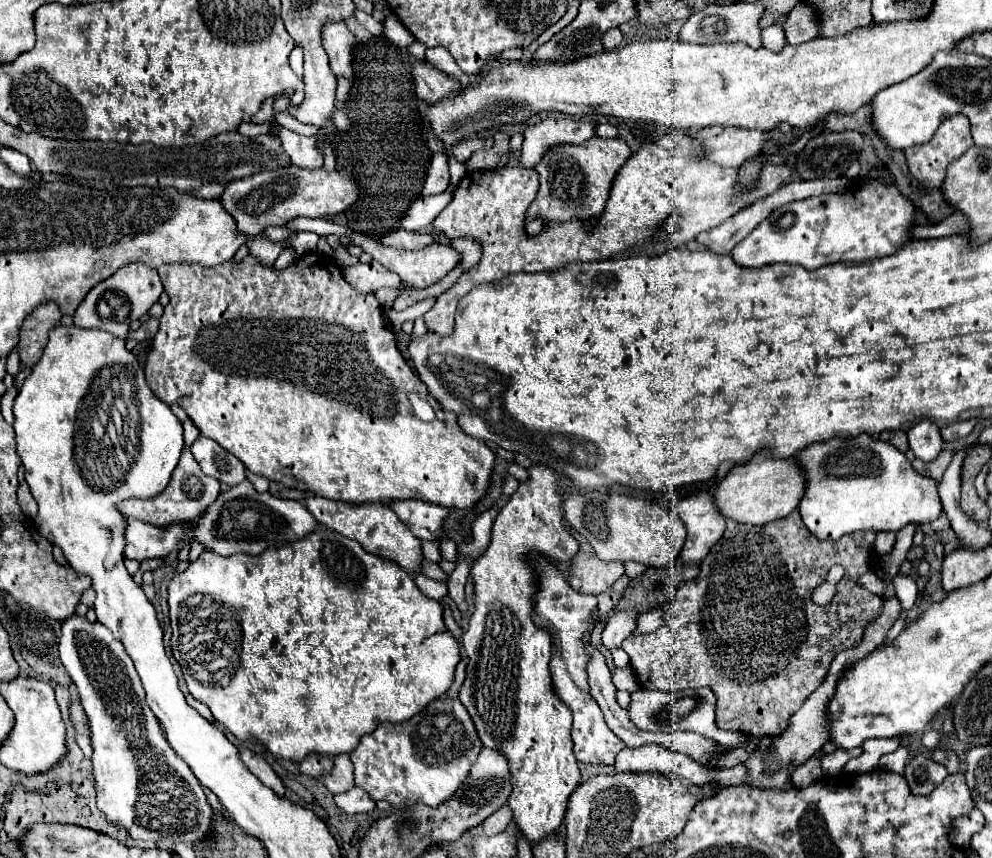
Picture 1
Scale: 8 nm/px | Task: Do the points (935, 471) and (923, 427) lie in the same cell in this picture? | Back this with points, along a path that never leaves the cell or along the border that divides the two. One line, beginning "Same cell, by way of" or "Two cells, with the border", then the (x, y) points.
Two cells, with the border (915, 458), (921, 459), (924, 463), (930, 463), (930, 461), (936, 459), (945, 446)

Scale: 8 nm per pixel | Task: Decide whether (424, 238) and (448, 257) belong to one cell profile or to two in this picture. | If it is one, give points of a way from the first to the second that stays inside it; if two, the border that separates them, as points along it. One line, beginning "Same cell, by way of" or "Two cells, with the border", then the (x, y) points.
Two cells, with the border (379, 240), (379, 242), (383, 243), (385, 246), (407, 250), (416, 250), (417, 248), (424, 248), (428, 245), (433, 245), (435, 242), (439, 241)

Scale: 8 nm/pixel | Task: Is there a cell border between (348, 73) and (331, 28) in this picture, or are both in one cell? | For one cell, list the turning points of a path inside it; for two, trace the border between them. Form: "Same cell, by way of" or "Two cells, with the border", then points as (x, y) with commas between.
Same cell, by way of (340, 50)

